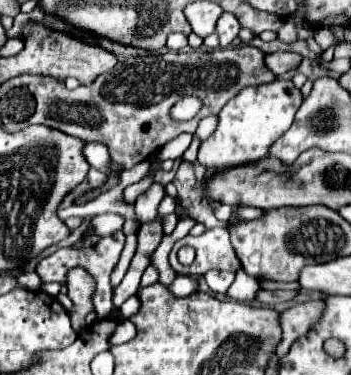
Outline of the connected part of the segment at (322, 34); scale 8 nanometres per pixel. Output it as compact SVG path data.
M323 27L323 29L317 29L317 31L315 31L315 39L317 39L317 43L319 43L323 49L329 49L329 47L335 43L335 39L333 39L333 33L331 33L327 27Z

